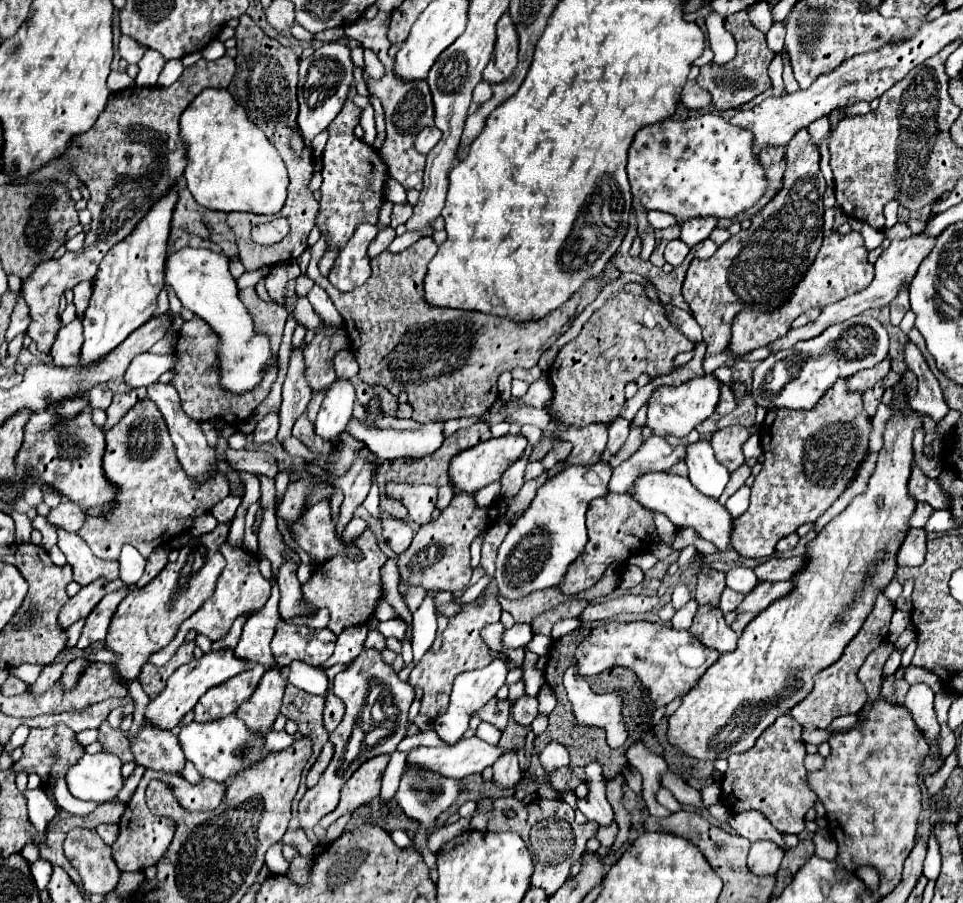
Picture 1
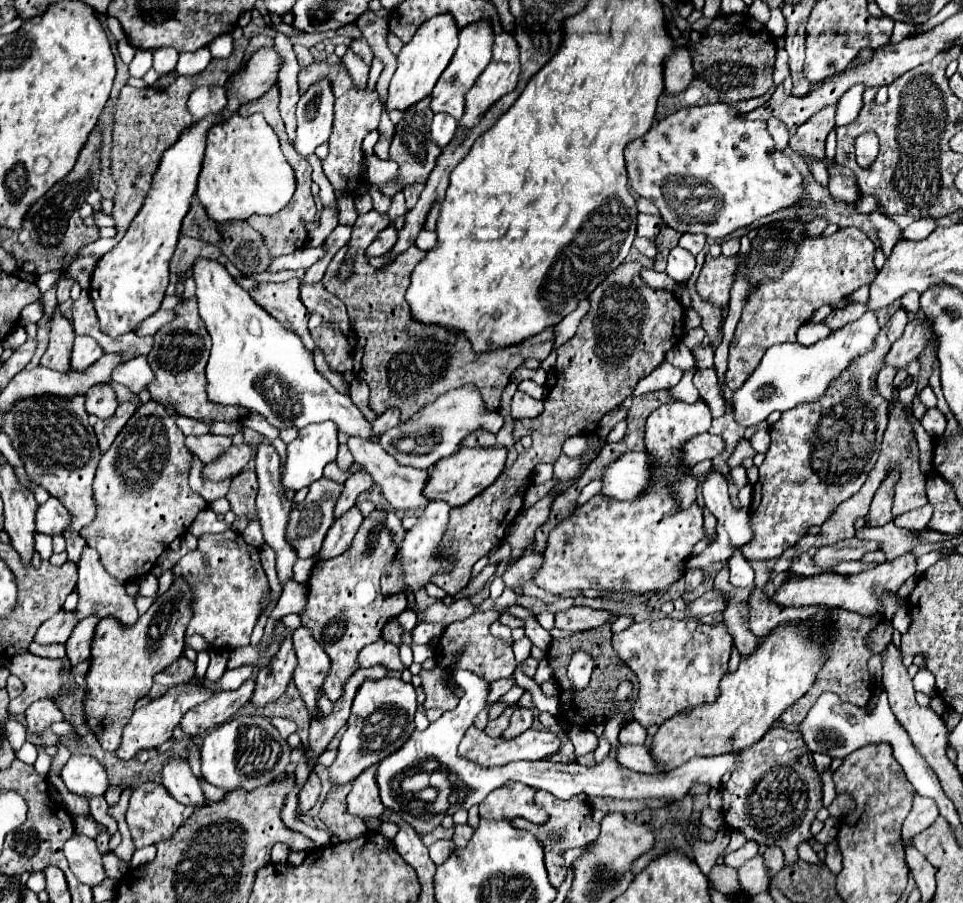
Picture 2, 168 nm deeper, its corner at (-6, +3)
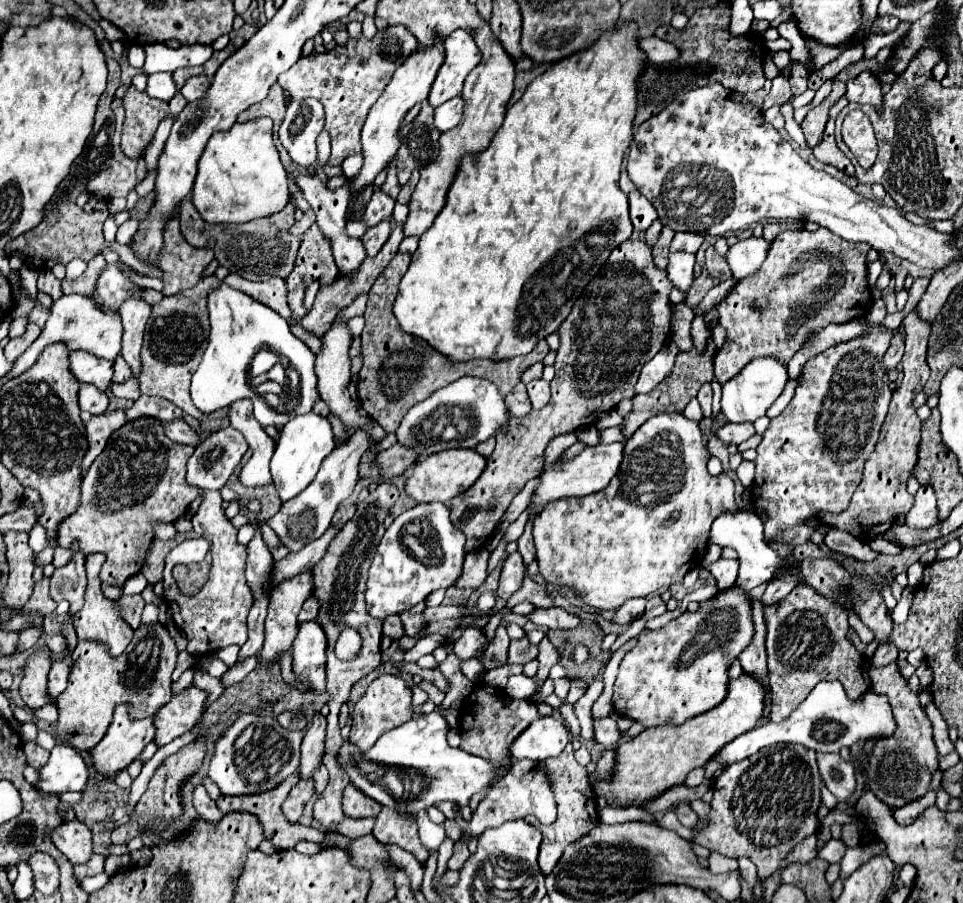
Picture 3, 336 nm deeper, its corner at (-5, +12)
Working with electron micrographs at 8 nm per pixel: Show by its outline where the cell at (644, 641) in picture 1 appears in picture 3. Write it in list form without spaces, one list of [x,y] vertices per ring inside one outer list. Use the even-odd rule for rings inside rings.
[[[729,588],[729,590],[723,590],[719,592],[717,596],[701,602],[699,610],[697,612],[683,612],[681,616],[677,616],[675,620],[671,620],[669,624],[665,624],[663,628],[659,630],[641,630],[639,636],[637,636],[637,644],[623,656],[621,660],[621,666],[619,666],[619,674],[617,674],[617,680],[615,680],[615,694],[613,694],[613,708],[621,714],[621,716],[629,716],[637,722],[641,722],[645,728],[653,728],[653,726],[659,726],[659,724],[667,724],[667,722],[673,722],[673,724],[683,724],[685,720],[697,716],[697,714],[703,714],[711,708],[715,708],[725,696],[727,696],[727,670],[731,666],[731,662],[739,656],[739,652],[751,642],[751,604],[747,604],[749,596],[745,592],[739,592],[739,588]]]

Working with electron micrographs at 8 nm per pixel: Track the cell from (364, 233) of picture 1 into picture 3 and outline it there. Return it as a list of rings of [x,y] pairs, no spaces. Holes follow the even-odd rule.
[[[377,190],[371,198],[371,202],[367,204],[363,216],[361,216],[361,222],[367,226],[367,228],[373,228],[375,224],[379,224],[381,220],[387,220],[391,218],[393,214],[393,206],[395,206],[395,200],[389,198],[387,194],[383,194],[381,190]]]

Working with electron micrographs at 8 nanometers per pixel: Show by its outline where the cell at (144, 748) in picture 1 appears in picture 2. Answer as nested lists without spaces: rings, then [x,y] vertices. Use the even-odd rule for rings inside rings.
[[[180,757],[170,759],[166,763],[166,767],[162,769],[162,781],[164,781],[164,787],[168,789],[168,793],[176,801],[180,801],[184,805],[196,805],[196,807],[208,805],[198,779],[190,771],[188,761],[182,761]]]

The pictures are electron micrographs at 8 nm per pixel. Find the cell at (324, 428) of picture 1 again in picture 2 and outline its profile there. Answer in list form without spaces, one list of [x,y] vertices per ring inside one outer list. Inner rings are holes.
[[[332,421],[314,423],[298,431],[298,437],[286,445],[286,465],[282,471],[282,485],[288,491],[300,491],[302,487],[310,487],[310,483],[322,477],[324,467],[336,459],[338,453],[338,437],[336,425]]]

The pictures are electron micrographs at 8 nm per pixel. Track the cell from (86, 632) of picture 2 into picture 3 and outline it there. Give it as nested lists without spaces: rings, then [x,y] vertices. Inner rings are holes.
[[[53,660],[51,672],[49,672],[49,684],[47,684],[47,692],[53,700],[67,688],[69,672],[71,672],[71,666],[67,664],[67,660]]]

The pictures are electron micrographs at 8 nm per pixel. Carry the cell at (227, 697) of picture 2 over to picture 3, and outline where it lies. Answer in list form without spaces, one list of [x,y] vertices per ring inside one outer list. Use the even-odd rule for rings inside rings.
[[[189,686],[183,692],[175,694],[171,702],[165,704],[155,716],[155,744],[163,746],[189,732],[201,720],[207,696],[209,694],[205,690],[199,690],[195,686]]]

